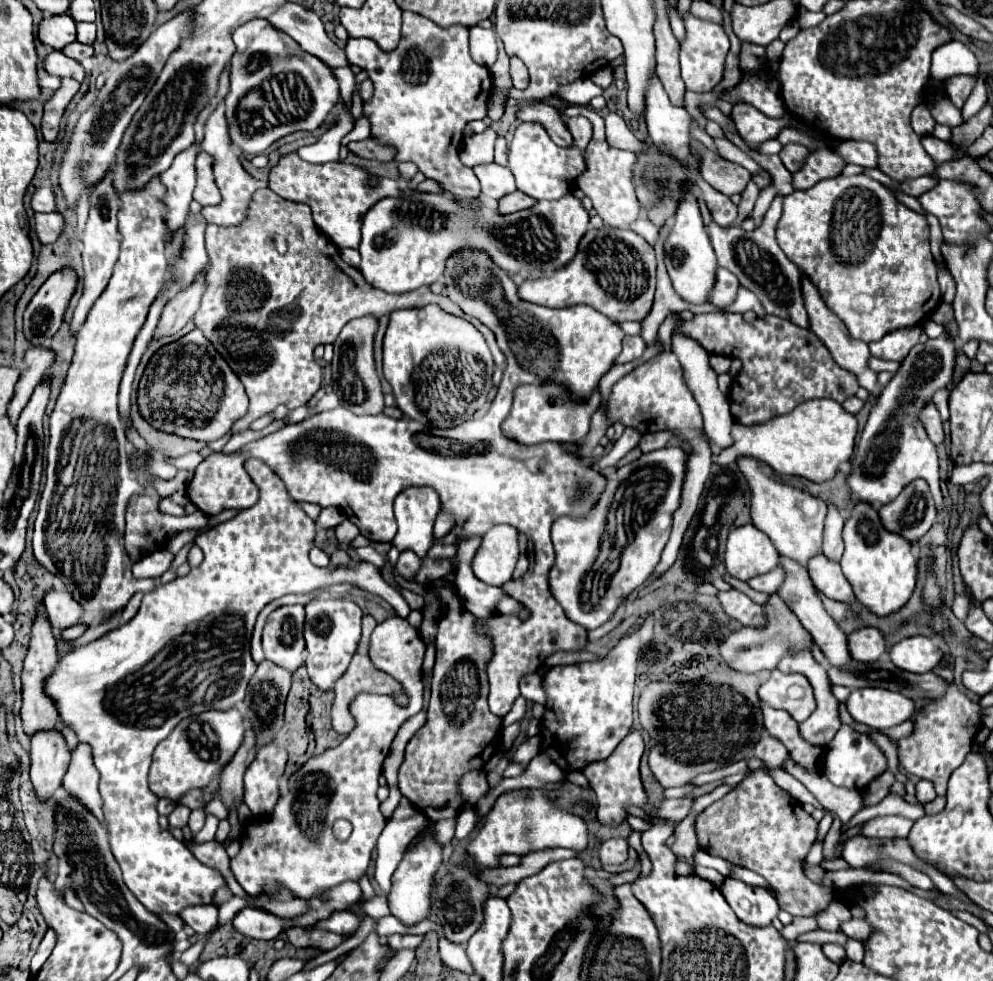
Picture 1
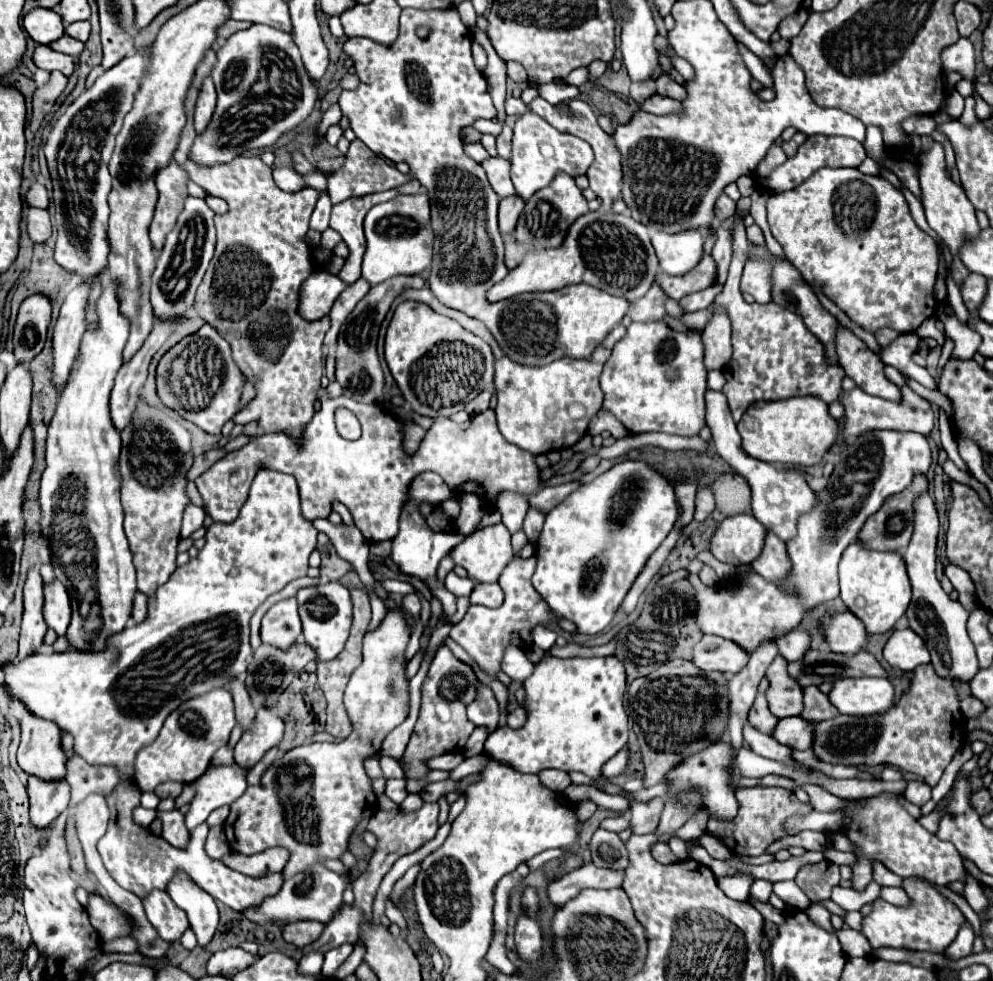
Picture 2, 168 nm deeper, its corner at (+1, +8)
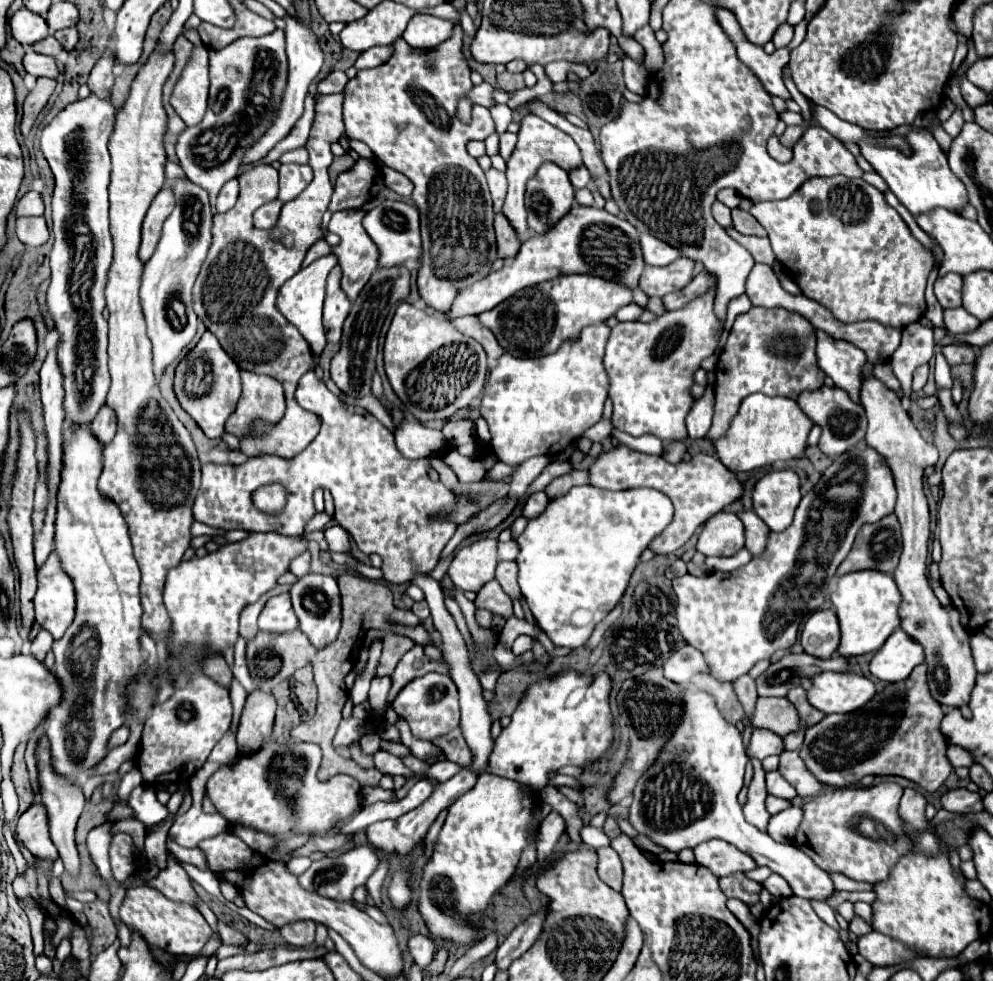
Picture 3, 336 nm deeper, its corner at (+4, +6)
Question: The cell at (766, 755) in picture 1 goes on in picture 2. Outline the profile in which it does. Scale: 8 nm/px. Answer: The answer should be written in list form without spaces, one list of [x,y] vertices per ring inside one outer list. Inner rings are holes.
[[[757,693],[757,697],[755,697],[755,703],[749,711],[749,723],[767,735],[771,735],[771,727],[775,727],[775,723],[777,723],[775,715],[771,715],[771,711],[767,707],[767,699],[763,693]]]

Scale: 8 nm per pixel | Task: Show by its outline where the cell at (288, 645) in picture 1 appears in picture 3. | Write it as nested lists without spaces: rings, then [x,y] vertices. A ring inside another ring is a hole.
[[[288,593],[268,599],[266,607],[260,613],[258,627],[260,627],[260,631],[270,631],[270,633],[288,633],[298,627],[298,619],[290,605]]]

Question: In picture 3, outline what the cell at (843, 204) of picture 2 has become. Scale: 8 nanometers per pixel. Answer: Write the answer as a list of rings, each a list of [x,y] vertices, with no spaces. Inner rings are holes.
[[[812,177],[808,179],[800,189],[796,189],[796,193],[792,193],[788,199],[782,201],[766,201],[766,203],[756,203],[750,213],[756,217],[756,221],[768,231],[768,239],[772,243],[772,249],[776,253],[776,257],[784,263],[786,273],[798,283],[798,287],[802,289],[802,293],[814,301],[818,301],[820,305],[824,305],[826,309],[832,311],[832,315],[842,321],[842,323],[856,323],[856,321],[878,321],[882,325],[894,327],[894,329],[904,329],[912,323],[916,323],[924,313],[926,313],[926,299],[924,299],[924,291],[926,291],[926,281],[930,271],[934,269],[934,257],[930,253],[930,249],[926,249],[908,229],[908,225],[904,223],[904,219],[898,215],[898,211],[894,207],[890,207],[884,199],[884,193],[878,191],[876,187],[872,187],[870,183],[866,183],[864,179],[848,179],[848,177]]]

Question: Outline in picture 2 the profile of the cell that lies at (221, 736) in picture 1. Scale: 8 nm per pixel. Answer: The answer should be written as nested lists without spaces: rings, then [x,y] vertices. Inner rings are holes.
[[[211,689],[195,699],[187,699],[165,719],[157,739],[139,749],[135,759],[135,781],[141,791],[153,791],[159,783],[193,783],[211,765],[213,753],[229,741],[235,727],[233,697],[227,689]]]

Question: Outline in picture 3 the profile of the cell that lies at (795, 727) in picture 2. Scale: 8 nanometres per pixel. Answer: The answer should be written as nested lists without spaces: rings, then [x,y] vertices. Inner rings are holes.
[[[754,729],[750,745],[746,749],[746,755],[764,759],[768,755],[780,755],[784,753],[784,739],[768,729]]]

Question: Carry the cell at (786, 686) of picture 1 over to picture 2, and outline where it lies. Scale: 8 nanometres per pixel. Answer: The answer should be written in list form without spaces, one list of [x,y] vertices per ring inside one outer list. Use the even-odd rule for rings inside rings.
[[[777,655],[773,663],[767,669],[769,677],[769,689],[767,689],[767,701],[769,709],[777,719],[795,717],[803,709],[803,689],[787,675],[787,661]]]

